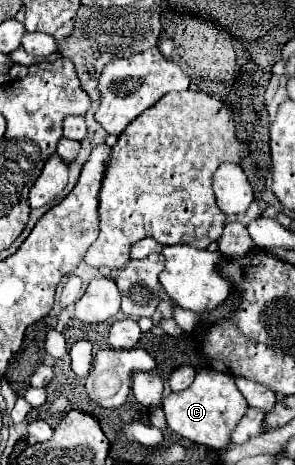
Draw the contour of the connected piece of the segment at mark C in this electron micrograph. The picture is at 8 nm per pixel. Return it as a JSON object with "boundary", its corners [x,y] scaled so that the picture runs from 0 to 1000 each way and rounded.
{"boundary":[[[681,794],[654,819],[654,828],[627,841],[580,845],[553,858],[553,884],[573,918],[614,940],[702,957],[715,966],[749,966],[783,948],[783,931],[803,910],[837,888],[837,858],[797,828],[797,815],[763,802],[729,802],[715,794]]]}

